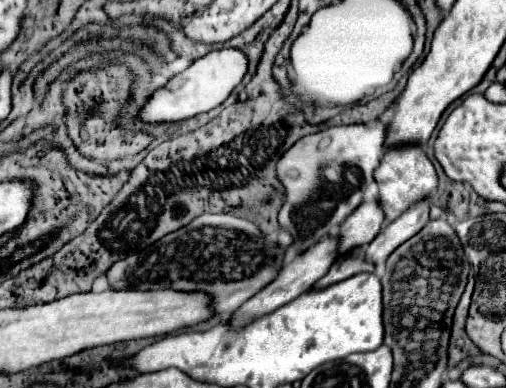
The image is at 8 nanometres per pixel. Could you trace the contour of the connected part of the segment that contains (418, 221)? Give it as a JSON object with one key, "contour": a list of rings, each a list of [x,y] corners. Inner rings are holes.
{"contour":[[[429,198],[425,202],[417,202],[417,206],[409,208],[405,214],[401,214],[401,218],[387,224],[365,248],[365,260],[369,260],[375,266],[385,264],[385,260],[395,248],[399,248],[405,240],[415,236],[429,222],[429,204]]]}

